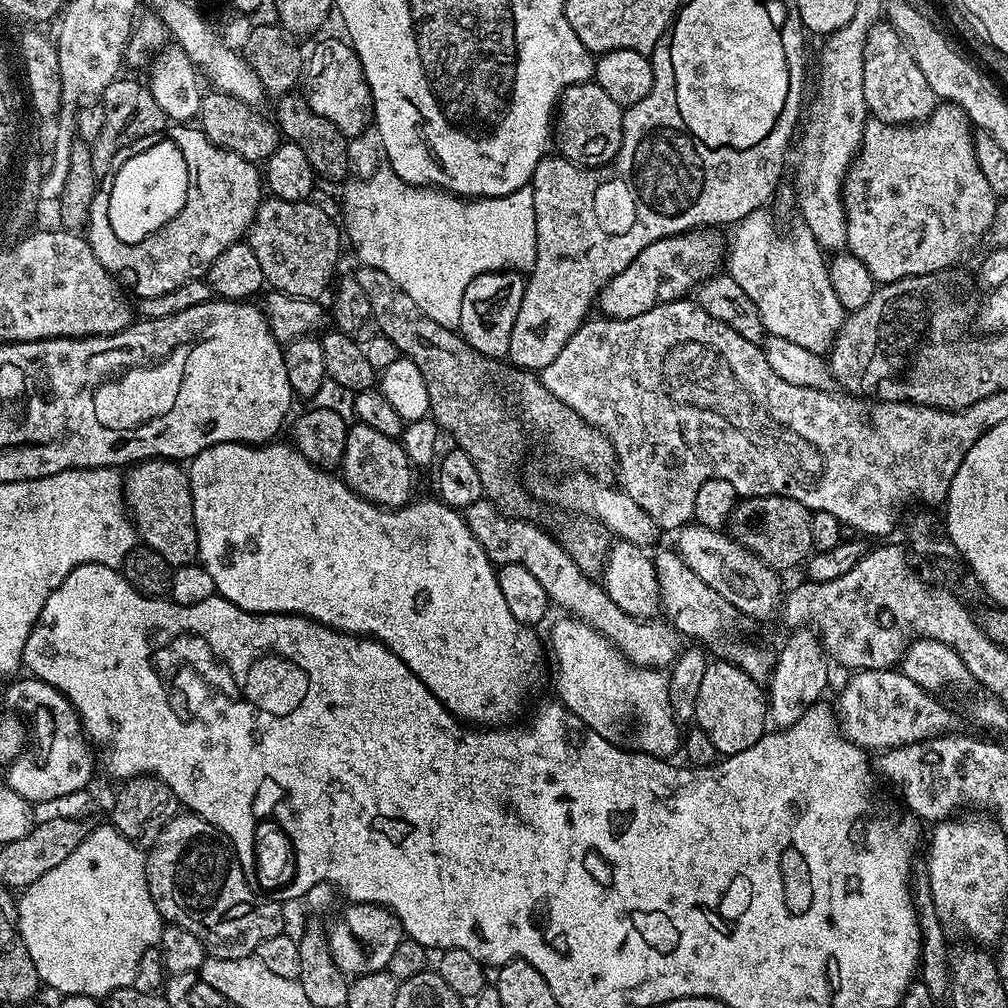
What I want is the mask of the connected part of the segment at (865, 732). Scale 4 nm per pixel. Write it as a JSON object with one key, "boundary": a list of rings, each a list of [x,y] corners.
{"boundary":[[[861,669],[844,686],[838,706],[838,723],[848,740],[870,752],[910,745],[932,736],[956,734],[961,731],[960,720],[933,693],[906,678],[903,671]]]}

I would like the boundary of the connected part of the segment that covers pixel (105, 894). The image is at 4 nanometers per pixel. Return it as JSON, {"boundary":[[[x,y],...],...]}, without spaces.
{"boundary":[[[108,822],[101,828],[93,827],[59,866],[23,889],[18,905],[22,942],[29,950],[41,981],[60,992],[61,997],[107,998],[111,992],[132,987],[142,954],[159,945],[166,923],[150,894],[145,849],[131,844]]]}

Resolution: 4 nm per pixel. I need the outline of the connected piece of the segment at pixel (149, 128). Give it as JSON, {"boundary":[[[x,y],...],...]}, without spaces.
{"boundary":[[[123,78],[112,80],[110,86],[106,86],[103,90],[102,103],[105,108],[106,122],[103,123],[102,132],[96,142],[92,144],[92,165],[97,177],[100,178],[109,175],[114,161],[124,148],[135,145],[135,140],[144,142],[155,137],[160,134],[155,132],[162,131],[164,124],[166,125],[165,114],[154,100],[154,94],[148,86],[143,83],[140,85],[136,80],[123,80]]]}

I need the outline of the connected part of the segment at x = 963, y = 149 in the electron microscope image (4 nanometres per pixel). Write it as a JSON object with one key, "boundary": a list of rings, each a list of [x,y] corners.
{"boundary":[[[951,102],[937,103],[936,108],[927,116],[925,120],[907,126],[897,126],[885,124],[884,121],[875,118],[869,119],[862,134],[861,146],[853,158],[848,172],[843,179],[843,201],[845,210],[845,238],[847,240],[847,251],[856,256],[870,270],[870,274],[876,279],[877,285],[893,284],[899,280],[904,280],[907,276],[925,276],[931,272],[942,272],[951,264],[954,258],[978,243],[991,231],[993,218],[996,217],[996,205],[998,198],[990,190],[989,182],[983,177],[978,167],[973,146],[975,144],[972,127],[968,121],[968,116],[956,104]]]}

